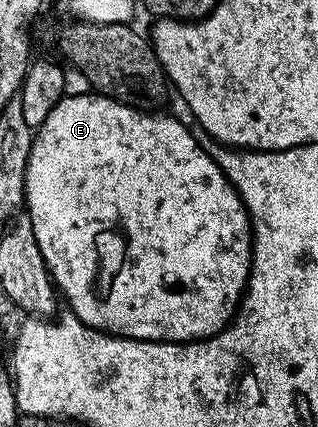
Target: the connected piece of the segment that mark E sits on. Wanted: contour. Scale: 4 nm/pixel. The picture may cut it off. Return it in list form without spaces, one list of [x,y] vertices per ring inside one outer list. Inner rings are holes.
[[[88,92],[77,93],[74,97],[66,95],[61,98],[61,102],[53,108],[51,115],[47,115],[47,119],[41,125],[36,126],[33,134],[31,155],[27,159],[24,208],[31,219],[31,227],[35,231],[35,239],[39,243],[39,251],[43,251],[43,259],[49,269],[49,276],[52,277],[54,286],[63,294],[63,301],[69,304],[66,305],[68,312],[74,313],[84,325],[90,325],[92,329],[101,329],[104,333],[111,333],[115,337],[130,337],[140,341],[175,341],[178,343],[203,341],[207,337],[213,337],[233,320],[241,304],[245,286],[249,283],[249,265],[253,261],[253,227],[249,224],[249,212],[245,210],[245,205],[242,203],[240,195],[237,194],[237,190],[225,178],[220,167],[213,162],[211,155],[207,155],[207,151],[203,151],[203,147],[199,147],[199,143],[193,138],[193,129],[190,126],[185,126],[183,122],[176,121],[173,117],[156,117],[153,113],[140,113],[139,110],[125,105],[129,103],[118,99],[116,96],[96,97],[98,95],[96,92]]]

